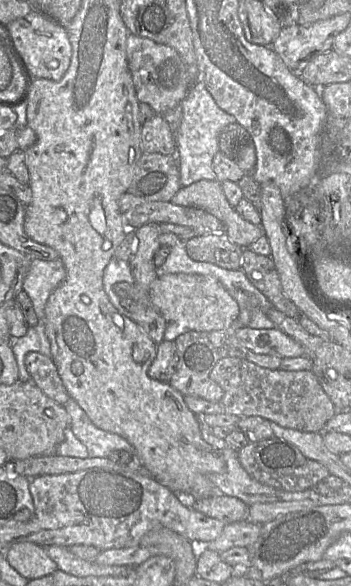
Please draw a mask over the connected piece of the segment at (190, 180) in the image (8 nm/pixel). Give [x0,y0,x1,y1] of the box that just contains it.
[175,82,236,187]

